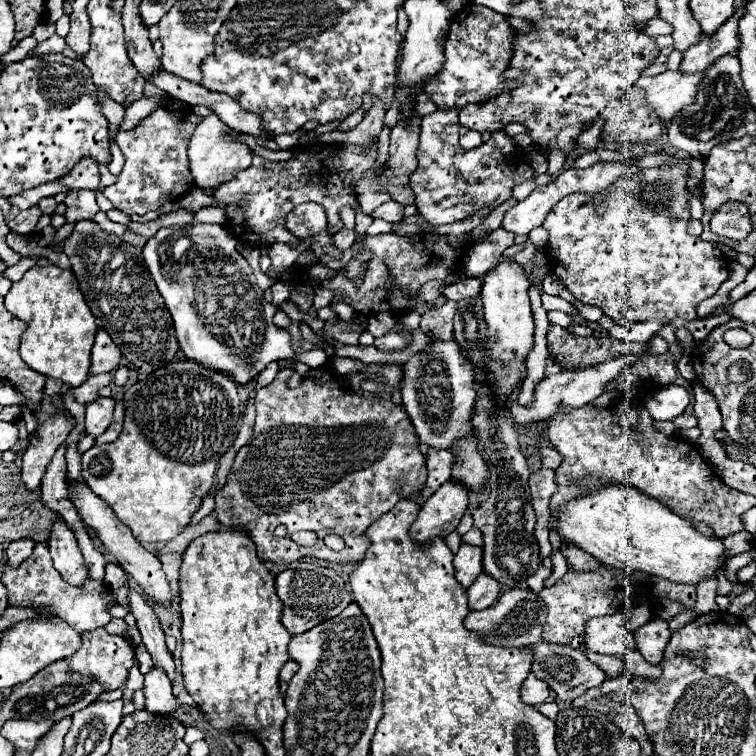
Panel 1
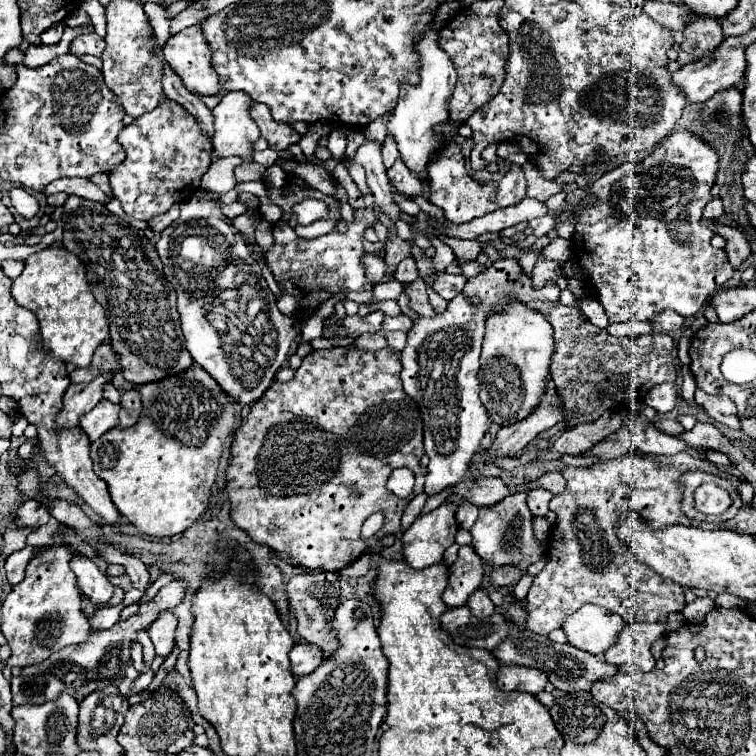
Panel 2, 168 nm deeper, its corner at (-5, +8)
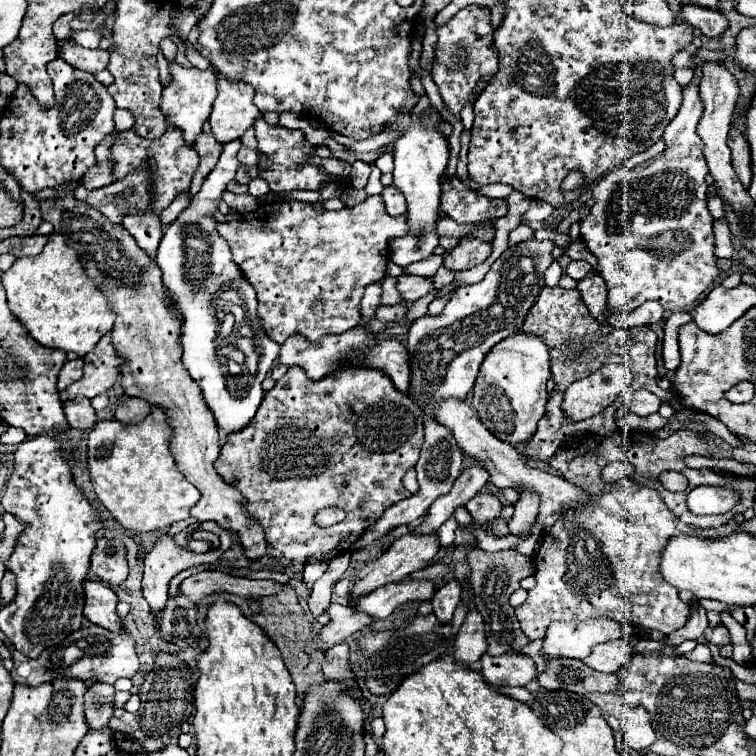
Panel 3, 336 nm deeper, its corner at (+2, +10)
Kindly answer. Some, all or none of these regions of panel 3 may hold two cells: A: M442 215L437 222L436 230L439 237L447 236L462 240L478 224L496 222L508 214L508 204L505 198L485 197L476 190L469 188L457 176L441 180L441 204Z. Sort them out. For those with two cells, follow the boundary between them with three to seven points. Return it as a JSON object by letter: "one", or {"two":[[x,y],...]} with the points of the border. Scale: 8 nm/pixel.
{"A":{"two":[[442,215],[447,215],[460,224],[476,225]]}}

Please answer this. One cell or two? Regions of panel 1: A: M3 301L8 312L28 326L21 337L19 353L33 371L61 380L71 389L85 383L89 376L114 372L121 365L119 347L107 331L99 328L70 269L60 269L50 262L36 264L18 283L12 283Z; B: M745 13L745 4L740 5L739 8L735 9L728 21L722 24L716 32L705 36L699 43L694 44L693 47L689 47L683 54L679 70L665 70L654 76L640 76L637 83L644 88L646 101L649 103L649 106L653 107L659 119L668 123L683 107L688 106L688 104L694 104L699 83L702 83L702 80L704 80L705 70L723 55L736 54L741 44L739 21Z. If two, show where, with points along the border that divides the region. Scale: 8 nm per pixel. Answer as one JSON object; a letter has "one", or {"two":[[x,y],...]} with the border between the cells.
{"A":{"two":[[99,328],[94,335],[90,351],[88,376]]},"B":{"two":[[678,70],[684,72],[704,71]]}}

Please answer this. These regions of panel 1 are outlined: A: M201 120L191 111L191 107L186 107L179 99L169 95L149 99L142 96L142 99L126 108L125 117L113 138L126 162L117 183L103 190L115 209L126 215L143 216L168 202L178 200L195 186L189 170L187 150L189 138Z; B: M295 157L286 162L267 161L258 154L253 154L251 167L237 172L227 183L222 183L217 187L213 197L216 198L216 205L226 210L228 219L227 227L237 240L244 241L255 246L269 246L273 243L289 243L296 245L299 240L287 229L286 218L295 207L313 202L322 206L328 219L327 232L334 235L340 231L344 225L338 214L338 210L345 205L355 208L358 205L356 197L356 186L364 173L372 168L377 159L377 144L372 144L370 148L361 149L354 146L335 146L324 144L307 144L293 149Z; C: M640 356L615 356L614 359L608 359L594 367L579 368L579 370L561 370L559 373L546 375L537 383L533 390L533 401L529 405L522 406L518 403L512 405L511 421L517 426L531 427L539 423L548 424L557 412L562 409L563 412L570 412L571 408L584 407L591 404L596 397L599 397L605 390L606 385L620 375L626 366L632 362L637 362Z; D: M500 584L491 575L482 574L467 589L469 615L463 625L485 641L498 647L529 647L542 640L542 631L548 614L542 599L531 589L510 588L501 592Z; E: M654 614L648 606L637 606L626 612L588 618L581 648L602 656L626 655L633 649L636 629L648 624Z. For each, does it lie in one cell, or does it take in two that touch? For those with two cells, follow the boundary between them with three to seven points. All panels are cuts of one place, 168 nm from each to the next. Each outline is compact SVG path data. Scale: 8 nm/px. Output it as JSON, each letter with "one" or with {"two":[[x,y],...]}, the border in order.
{"A":{"two":[[185,107],[170,109],[160,106],[131,128],[119,130]]},"B":"one","C":"one","D":{"two":[[501,592],[499,597],[486,608],[470,611]]},"E":"one"}

